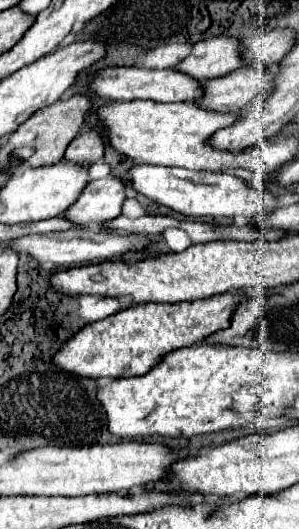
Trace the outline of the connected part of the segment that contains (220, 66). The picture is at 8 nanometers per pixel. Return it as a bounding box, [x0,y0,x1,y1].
[176,37,244,81]

